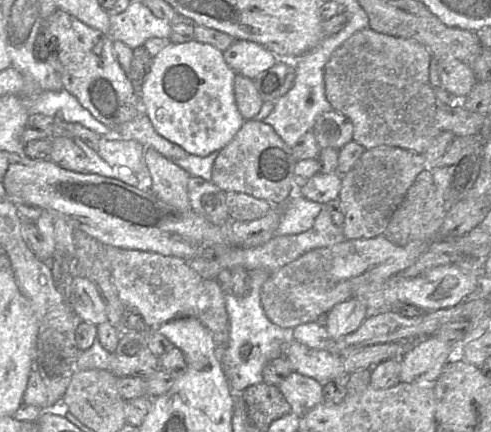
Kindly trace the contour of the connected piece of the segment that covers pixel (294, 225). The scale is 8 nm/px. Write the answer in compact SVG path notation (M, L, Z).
M296 186L284 202L275 235L295 235L312 229L322 207L321 203L304 198Z

